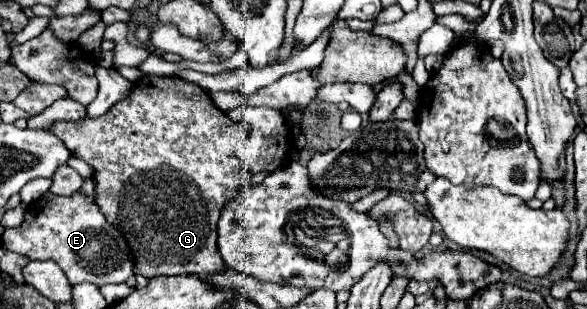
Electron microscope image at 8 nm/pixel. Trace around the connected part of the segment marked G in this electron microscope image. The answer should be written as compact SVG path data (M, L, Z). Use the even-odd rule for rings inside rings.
M144 75L142 79L138 79L132 85L132 91L126 99L118 101L108 113L96 117L96 119L80 119L80 121L60 121L52 127L52 133L58 135L66 147L72 151L72 155L76 155L78 159L86 161L92 169L94 169L94 191L96 191L96 203L102 209L104 217L108 223L116 225L128 245L132 245L134 251L134 261L136 261L136 273L152 279L158 275L210 275L210 273L220 273L226 269L218 247L216 247L216 223L220 217L222 207L238 193L238 189L250 179L250 173L242 167L242 163L238 161L236 153L232 147L236 147L236 141L241 141L241 138L248 137L248 127L242 123L232 121L230 117L226 117L224 111L216 109L216 105L212 103L208 91L204 91L202 87L198 87L192 81L186 81L182 77L156 77L156 75Z

